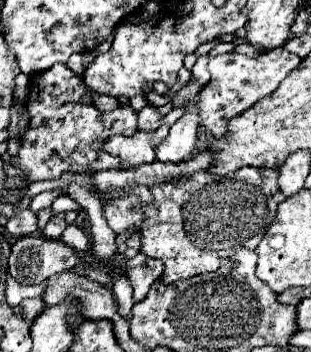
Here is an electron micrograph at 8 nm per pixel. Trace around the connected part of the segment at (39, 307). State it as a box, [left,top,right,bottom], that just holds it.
[21,299,45,322]

